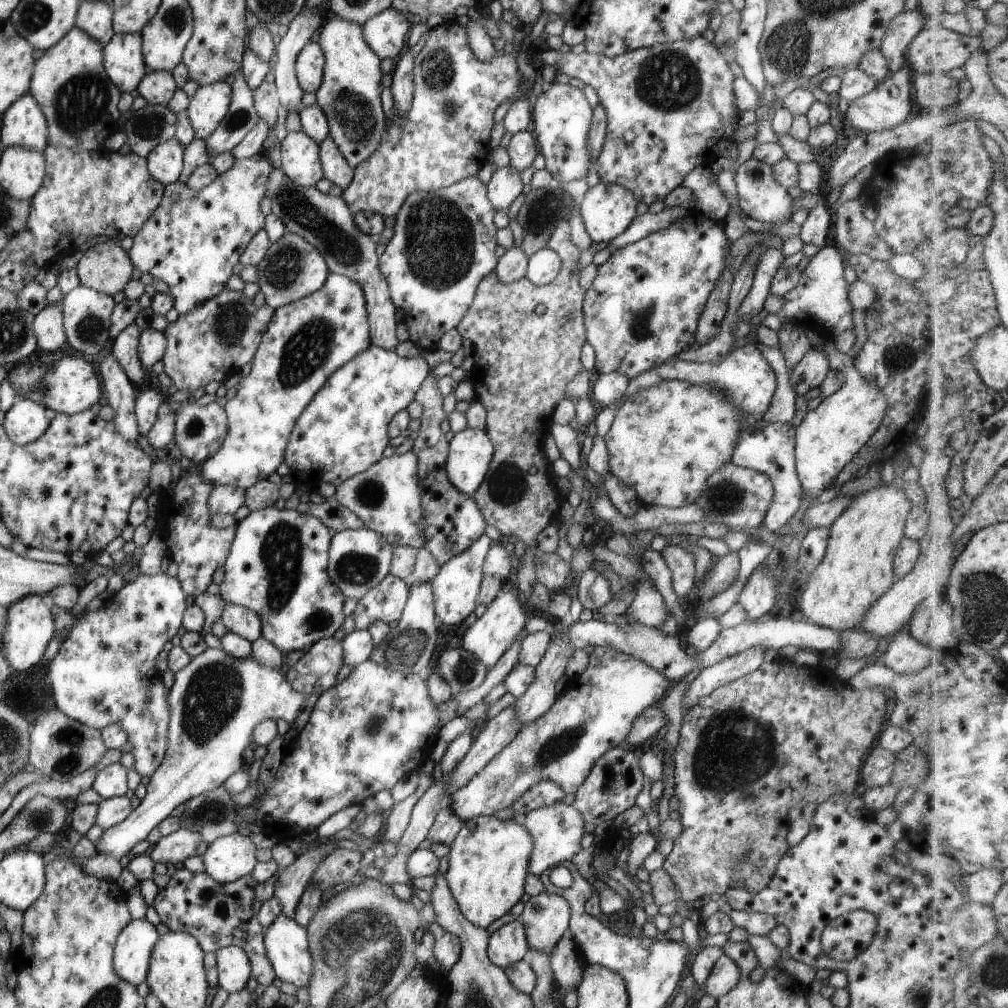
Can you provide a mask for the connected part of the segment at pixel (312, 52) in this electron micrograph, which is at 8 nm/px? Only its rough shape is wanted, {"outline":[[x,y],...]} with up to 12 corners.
{"outline":[[314,38],[296,59],[302,90],[316,92],[324,78],[325,54]]}

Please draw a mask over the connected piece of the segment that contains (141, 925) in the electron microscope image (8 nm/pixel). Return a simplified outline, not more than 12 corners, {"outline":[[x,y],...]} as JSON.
{"outline":[[145,918],[131,920],[114,946],[118,978],[147,980],[150,954],[160,938]]}

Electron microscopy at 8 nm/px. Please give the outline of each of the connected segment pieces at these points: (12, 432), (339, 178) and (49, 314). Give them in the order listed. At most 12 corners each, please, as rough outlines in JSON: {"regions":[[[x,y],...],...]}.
{"regions":[[[30,399],[12,405],[2,418],[10,440],[38,440],[51,422]],[[330,135],[319,144],[323,178],[346,190],[355,170]],[[62,301],[35,316],[37,347],[54,352],[67,342]]]}

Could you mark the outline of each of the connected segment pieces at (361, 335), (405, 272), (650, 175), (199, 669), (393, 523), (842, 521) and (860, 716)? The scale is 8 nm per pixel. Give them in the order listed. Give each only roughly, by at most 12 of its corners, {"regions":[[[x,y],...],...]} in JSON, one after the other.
{"regions":[[[347,276],[275,309],[200,466],[244,490],[284,462],[294,424],[370,345]],[[471,176],[416,190],[378,260],[424,352],[499,259]],[[703,36],[615,57],[538,43],[606,110],[592,170],[663,200],[736,145],[734,74]],[[207,648],[174,675],[147,793],[104,830],[130,855],[174,808],[248,770],[262,720],[309,699],[286,671]],[[390,451],[334,499],[392,544],[424,549],[418,456]],[[894,482],[828,527],[798,607],[858,629],[892,586],[913,504]],[[777,657],[683,714],[663,869],[764,890],[855,792],[881,686]]]}

